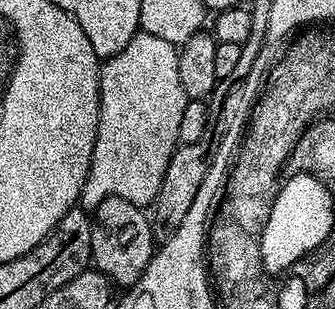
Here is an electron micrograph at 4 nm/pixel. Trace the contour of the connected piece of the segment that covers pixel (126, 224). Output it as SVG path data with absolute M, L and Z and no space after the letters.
M106 198L91 213L91 263L95 271L107 276L117 289L127 290L142 278L154 251L152 221L149 213L139 204L126 202L126 198Z

